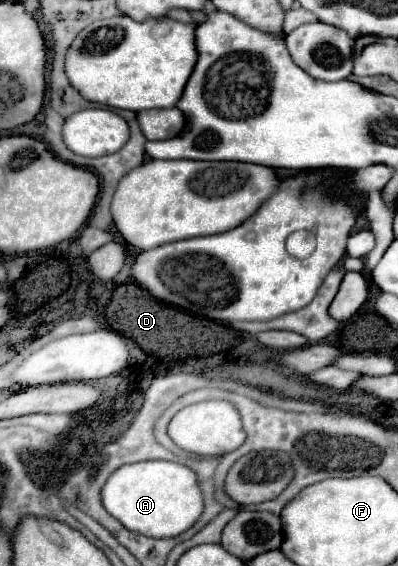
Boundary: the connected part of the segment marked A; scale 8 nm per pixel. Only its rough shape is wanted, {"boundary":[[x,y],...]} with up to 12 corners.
{"boundary":[[167,460],[119,466],[101,488],[127,530],[173,538],[195,524],[195,472]]}

